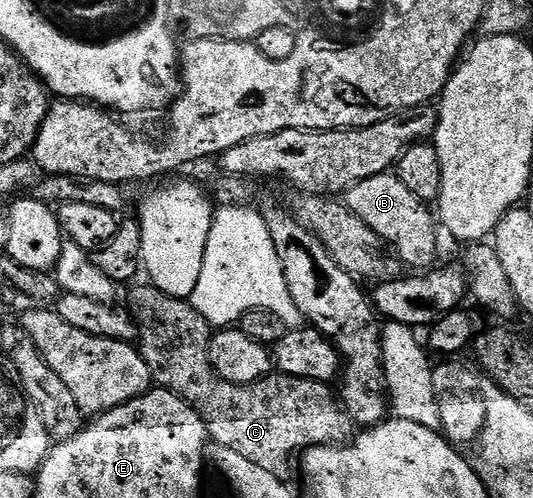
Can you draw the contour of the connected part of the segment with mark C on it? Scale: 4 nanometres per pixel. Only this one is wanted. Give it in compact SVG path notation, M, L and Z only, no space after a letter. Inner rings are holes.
M145 286L134 289L126 304L138 325L138 351L152 369L153 381L167 392L180 396L195 409L208 428L208 435L213 443L236 452L239 457L248 460L258 469L278 474L282 472L281 469L293 452L298 454L315 447L342 446L353 437L353 422L341 408L333 389L327 384L280 373L269 374L258 383L250 385L224 384L210 366L210 327L197 315L188 300L179 300L176 296L159 292L157 288ZM272 396L280 396L280 400L284 400L284 412L272 412Z

